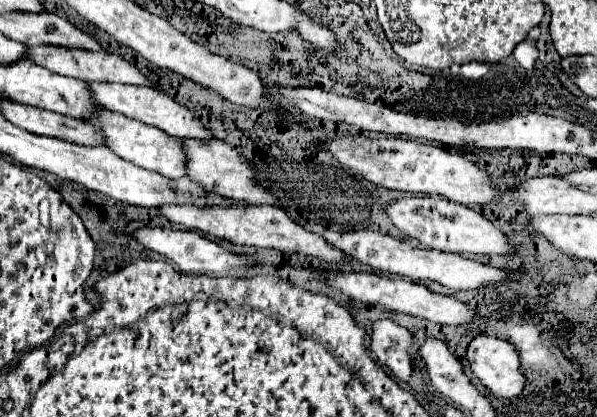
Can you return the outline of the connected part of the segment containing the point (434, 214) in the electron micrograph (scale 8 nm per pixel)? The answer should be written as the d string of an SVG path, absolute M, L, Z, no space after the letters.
M411 197L399 199L387 205L387 215L393 225L409 237L415 237L429 249L439 249L447 253L475 253L475 255L511 255L513 245L501 229L497 229L489 217L481 215L475 209L469 209L459 203L451 203L443 197Z

